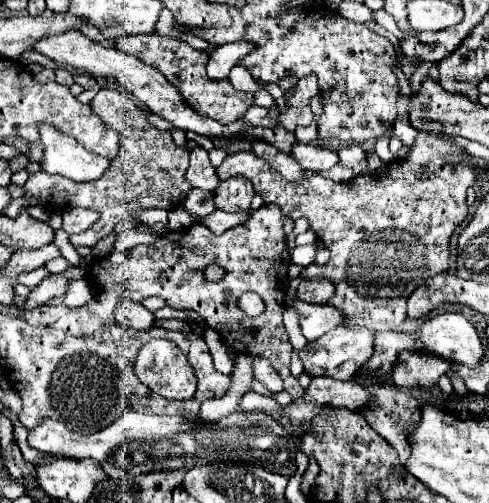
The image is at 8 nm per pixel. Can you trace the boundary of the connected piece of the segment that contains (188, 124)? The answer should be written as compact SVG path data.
M69 30L69 32L63 32L63 34L49 34L45 38L41 38L35 46L33 46L35 52L59 62L59 64L67 64L69 68L75 68L75 70L83 70L87 72L89 76L99 76L99 78L109 78L113 76L117 83L125 88L129 94L133 94L143 106L149 108L151 114L157 114L161 118L165 118L167 122L171 122L175 128L179 130L189 130L189 132L195 132L199 136L219 136L219 138L235 138L239 134L239 130L245 130L245 128L251 128L251 124L247 122L233 122L229 126L221 126L217 124L215 120L211 118L205 118L201 114L197 114L193 108L189 108L183 98L179 96L179 90L167 82L167 78L147 66L145 62L137 60L135 56L129 56L125 52L119 52L117 48L105 48L93 40L89 40L87 36L79 34L77 30Z

